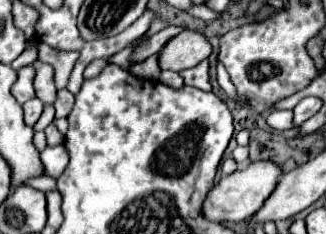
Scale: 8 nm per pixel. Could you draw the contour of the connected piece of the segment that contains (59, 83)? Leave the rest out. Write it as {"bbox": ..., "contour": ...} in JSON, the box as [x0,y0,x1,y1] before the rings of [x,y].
{"bbox":[27,39,77,89],"contour":[[[29,39],[27,45],[35,45],[37,47],[37,53],[39,53],[39,61],[51,65],[55,69],[55,87],[57,89],[63,89],[67,85],[67,79],[69,79],[69,73],[77,61],[77,53],[73,51],[57,51],[53,47],[49,47],[47,43],[41,43],[37,39]]]}

